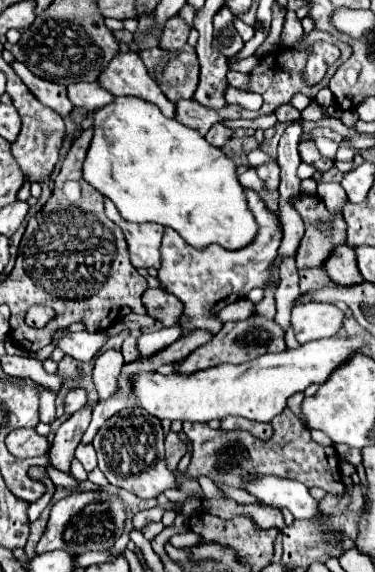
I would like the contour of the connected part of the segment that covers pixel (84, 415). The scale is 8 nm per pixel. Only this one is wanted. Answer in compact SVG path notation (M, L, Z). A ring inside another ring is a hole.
M90 407L80 409L68 421L64 421L52 441L50 449L50 465L62 473L70 471L70 463L74 459L74 449L78 447L86 427L90 423Z

